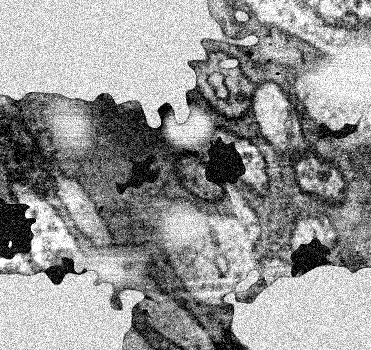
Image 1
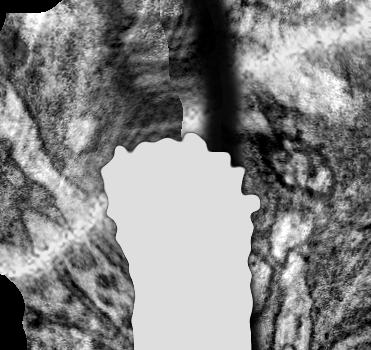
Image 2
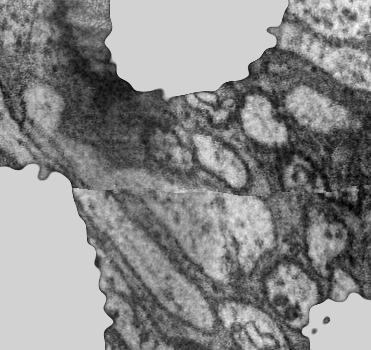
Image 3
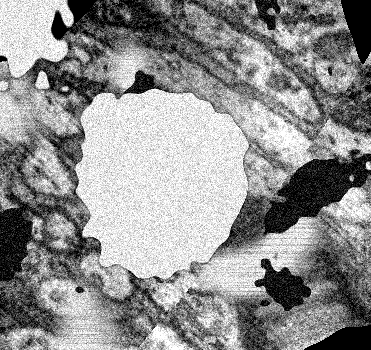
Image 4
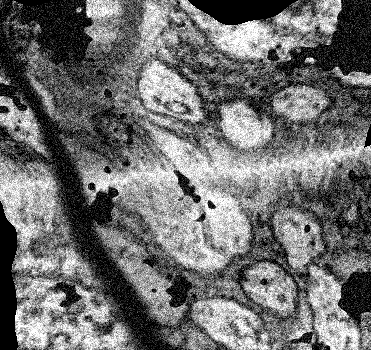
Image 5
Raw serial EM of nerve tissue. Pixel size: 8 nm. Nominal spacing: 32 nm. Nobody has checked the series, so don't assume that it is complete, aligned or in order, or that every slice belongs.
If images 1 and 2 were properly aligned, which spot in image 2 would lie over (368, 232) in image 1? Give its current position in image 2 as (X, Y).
(353, 228)

